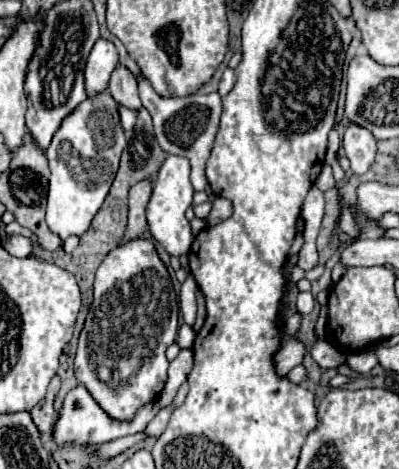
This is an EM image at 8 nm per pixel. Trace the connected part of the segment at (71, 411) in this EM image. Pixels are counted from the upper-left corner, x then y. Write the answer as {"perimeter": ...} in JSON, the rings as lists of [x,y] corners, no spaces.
{"perimeter":[[[78,384],[64,398],[62,412],[60,412],[60,416],[58,416],[58,420],[56,420],[54,428],[52,428],[52,438],[54,438],[54,442],[58,446],[64,446],[64,444],[98,446],[98,444],[110,442],[114,438],[128,436],[128,434],[144,430],[146,424],[156,416],[156,412],[158,412],[158,402],[152,404],[152,406],[144,406],[144,410],[140,410],[140,414],[136,414],[136,418],[132,422],[112,422],[108,418],[108,414],[104,414],[104,410],[100,410],[100,406],[96,404],[96,400],[88,394],[88,390],[82,384]]]}

